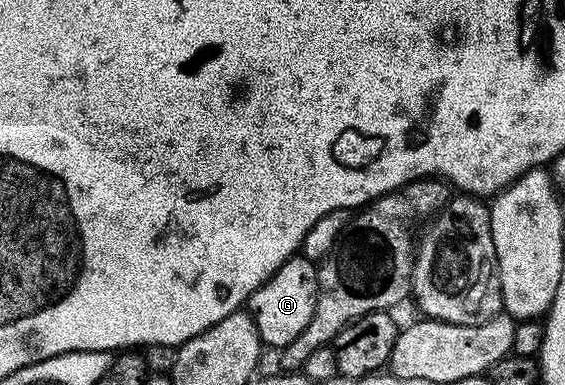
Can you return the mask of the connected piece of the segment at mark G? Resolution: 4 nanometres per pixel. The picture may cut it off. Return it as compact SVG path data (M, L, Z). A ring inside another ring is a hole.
M296 255L272 275L257 291L251 293L249 312L253 323L257 323L259 338L264 346L271 345L276 351L287 348L305 327L309 327L309 319L313 319L313 307L319 290L319 271L316 262L302 255Z

